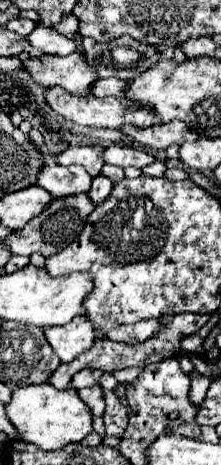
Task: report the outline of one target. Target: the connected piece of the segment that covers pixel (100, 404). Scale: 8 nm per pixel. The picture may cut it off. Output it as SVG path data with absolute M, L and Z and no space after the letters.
M99 385L95 387L87 387L77 391L81 401L87 403L87 407L93 411L93 429L99 435L105 435L105 427L103 427L103 411L105 411L105 401L103 401L103 389Z

